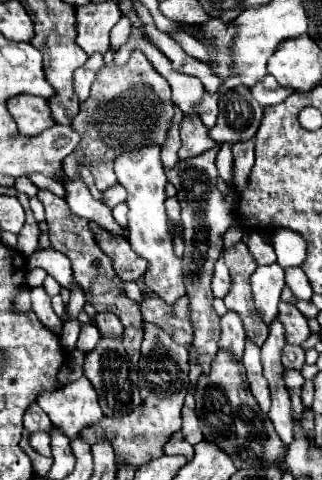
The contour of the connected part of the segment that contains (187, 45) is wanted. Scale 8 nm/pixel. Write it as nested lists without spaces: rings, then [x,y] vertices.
[[[178,32],[178,34],[172,34],[172,38],[178,40],[178,44],[182,44],[182,48],[184,48],[190,56],[194,56],[194,58],[198,58],[198,60],[204,60],[204,62],[210,64],[210,68],[214,68],[214,64],[212,64],[210,58],[208,58],[206,48],[204,48],[200,42],[196,42],[192,36],[188,36],[186,32]]]

